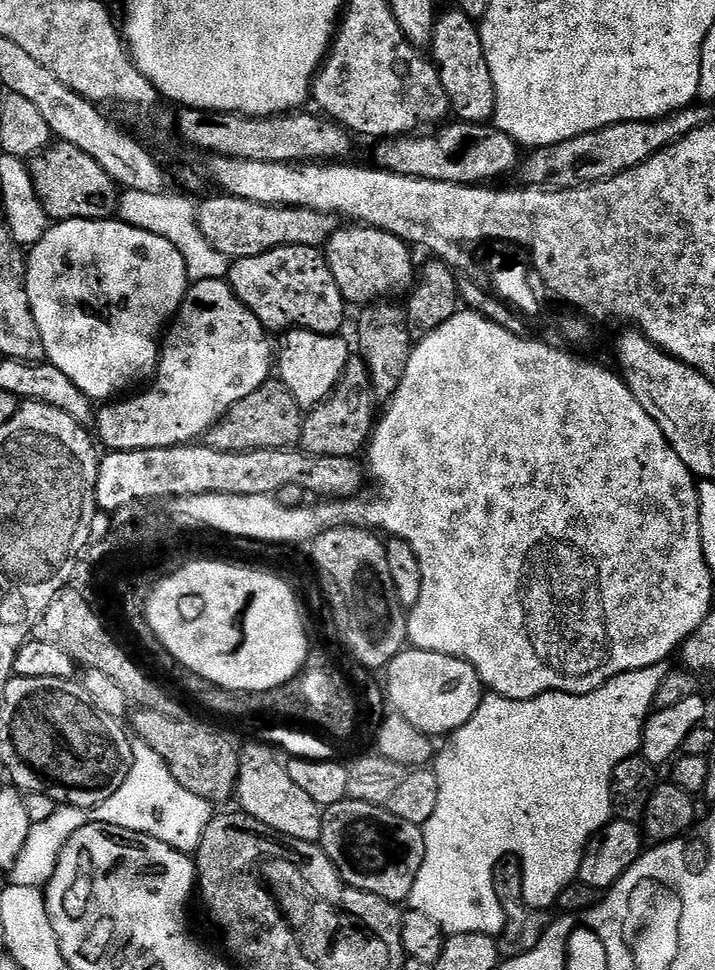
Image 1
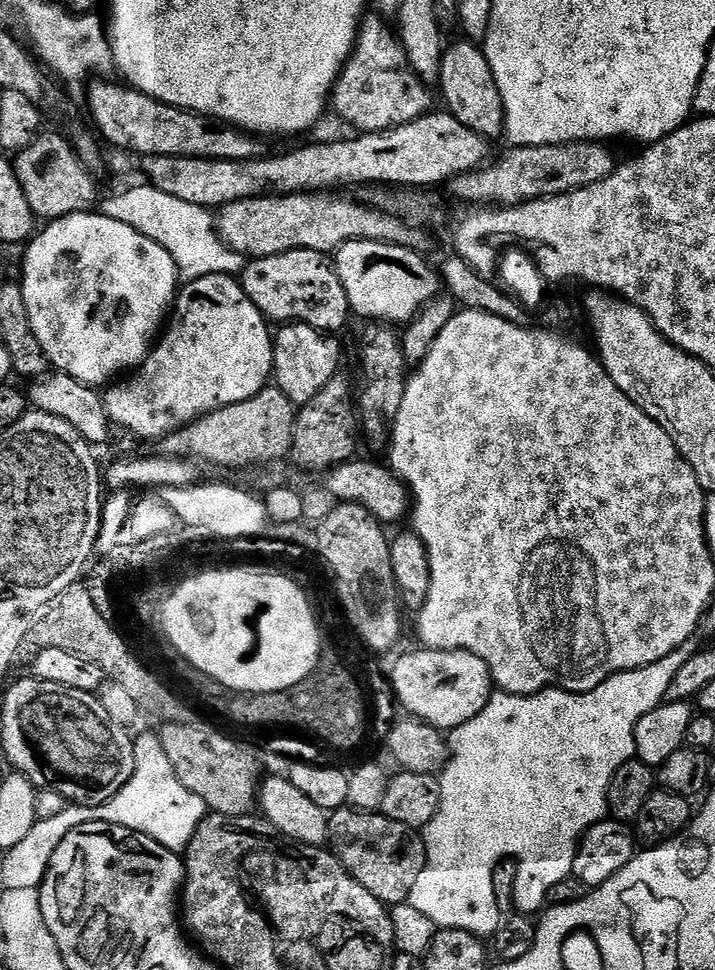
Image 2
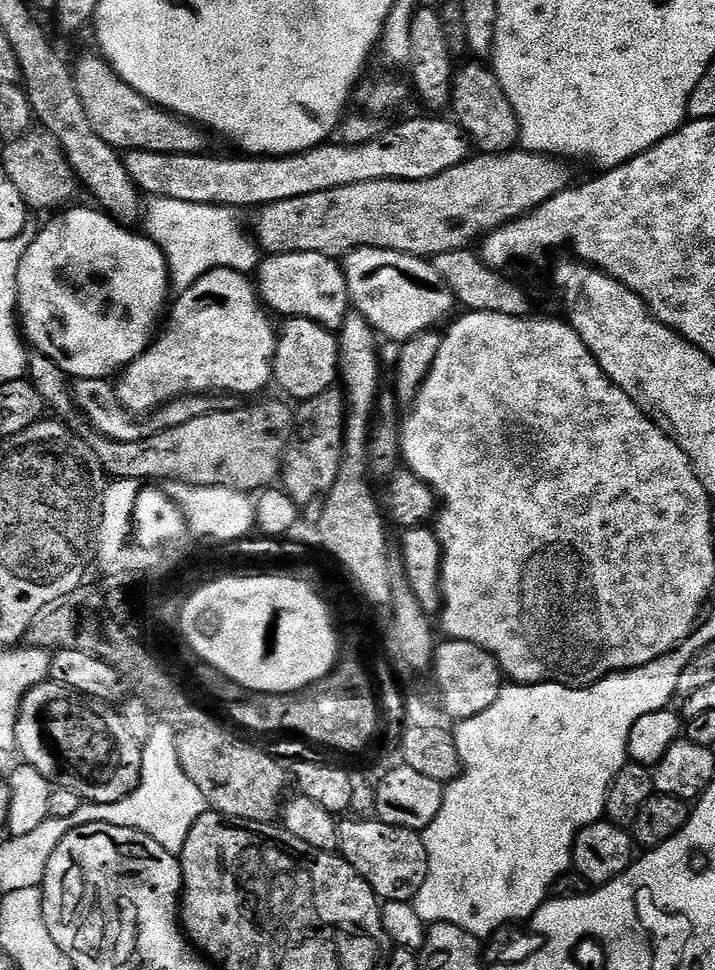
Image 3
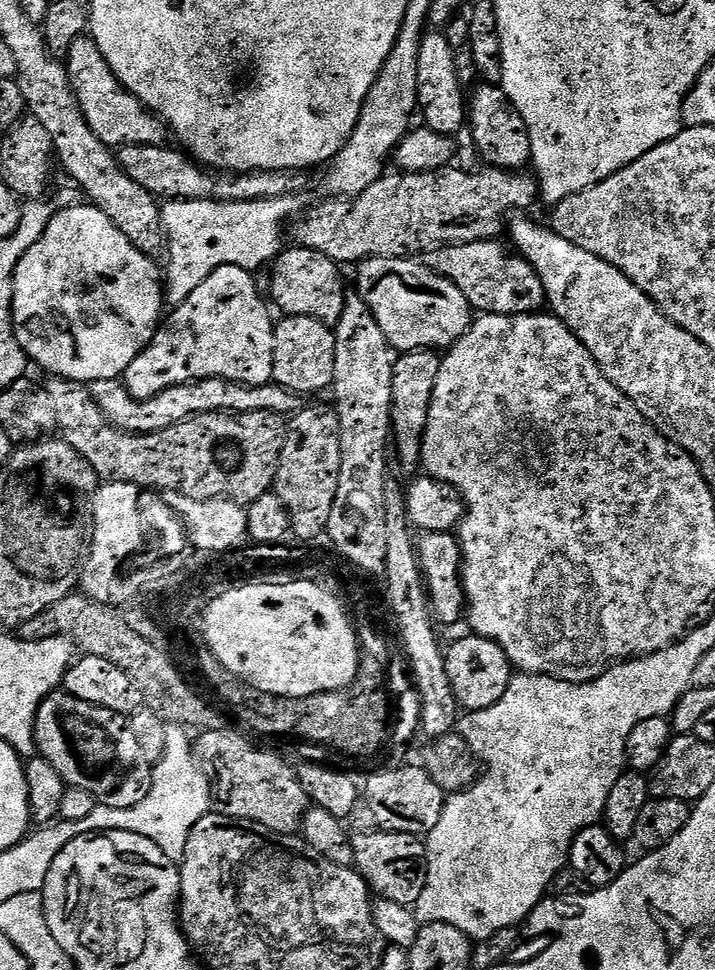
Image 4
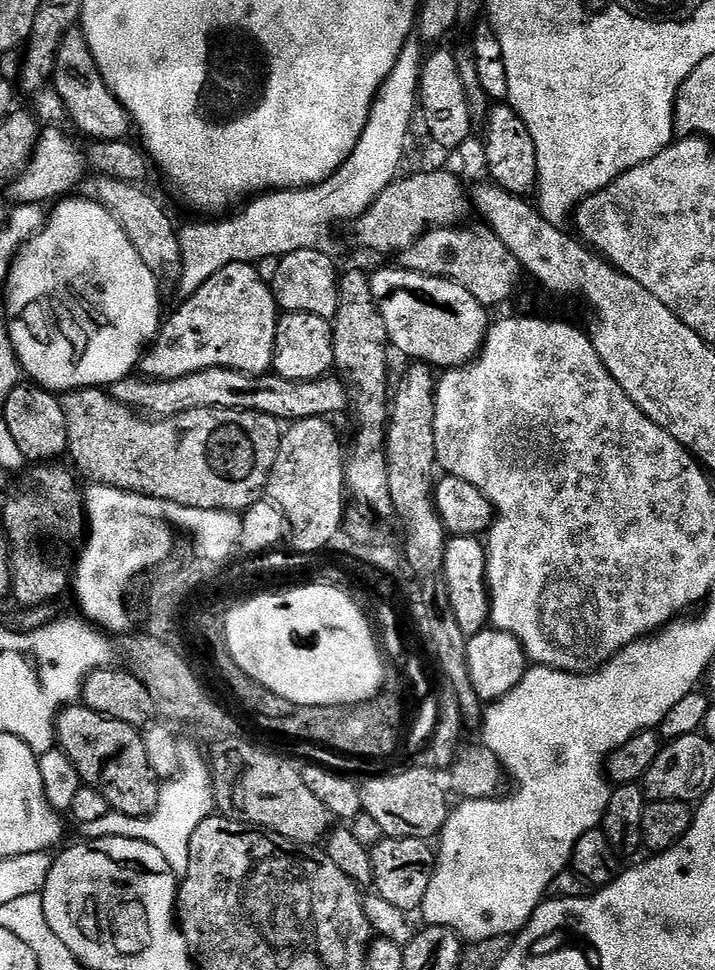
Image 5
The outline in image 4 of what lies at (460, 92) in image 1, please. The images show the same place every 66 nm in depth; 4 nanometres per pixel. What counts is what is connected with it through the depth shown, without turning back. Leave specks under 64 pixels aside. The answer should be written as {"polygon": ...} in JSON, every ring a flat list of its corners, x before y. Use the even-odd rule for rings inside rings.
{"polygon":[[487,82,481,83,471,93,466,124,469,129,472,127,472,140,476,143,476,148,480,151,480,156,484,159,483,163,487,167,505,168,507,172,529,167,532,159,532,133,526,130,526,122,522,122,522,114,514,110,503,88]]}

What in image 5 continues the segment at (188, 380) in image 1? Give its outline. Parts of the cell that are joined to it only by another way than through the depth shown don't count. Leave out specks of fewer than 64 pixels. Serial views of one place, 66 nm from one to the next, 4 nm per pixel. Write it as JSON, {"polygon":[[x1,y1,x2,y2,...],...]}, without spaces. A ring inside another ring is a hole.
{"polygon":[[231,264,218,270,214,278,207,280,193,296,181,303,184,305,169,320,167,317,161,323,160,331,138,365,139,371,150,380,182,378,211,368,229,368,251,376,265,375,272,367,278,305,269,281,260,277,258,269,256,264]]}

